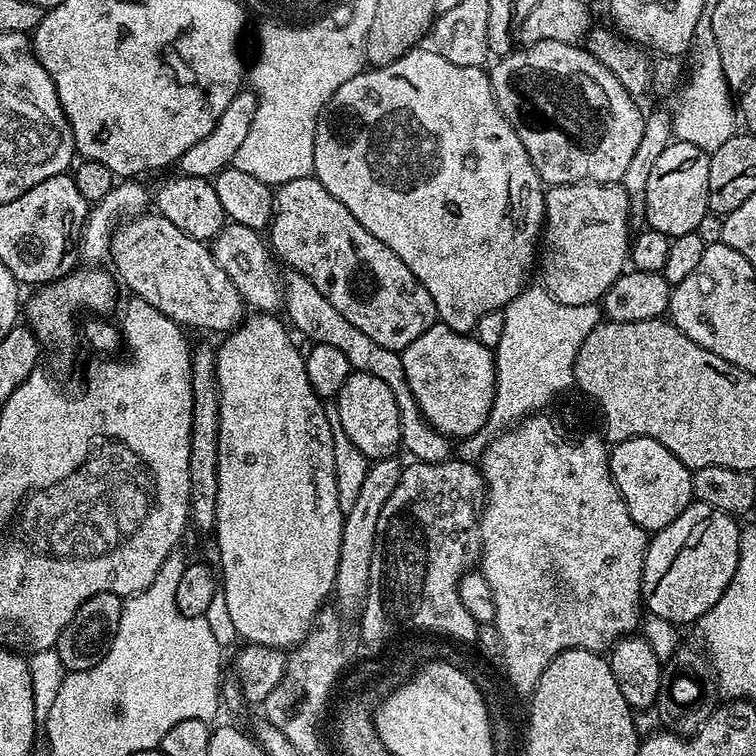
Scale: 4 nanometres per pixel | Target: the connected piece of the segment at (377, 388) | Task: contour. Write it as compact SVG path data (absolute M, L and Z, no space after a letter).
M353 372L350 378L346 378L346 386L342 386L334 402L338 406L338 418L342 418L342 430L346 430L350 442L354 442L354 446L358 446L358 450L362 450L369 461L386 460L397 455L396 448L398 452L401 447L398 402L394 402L394 394L390 394L390 386L386 386L382 378L374 378L374 374Z

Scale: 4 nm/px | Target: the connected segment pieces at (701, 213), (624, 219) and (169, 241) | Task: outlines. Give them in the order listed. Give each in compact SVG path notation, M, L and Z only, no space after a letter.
M676 140L668 144L666 150L646 181L646 210L644 218L647 227L667 236L681 236L696 231L702 218L708 215L708 187L710 186L710 155L690 142Z
M558 184L549 187L544 194L544 227L542 239L538 245L538 276L541 276L544 288L557 299L558 302L566 303L569 306L586 306L603 301L606 290L614 286L620 273L625 271L629 263L628 246L630 243L630 213L628 211L628 195L621 184Z
M141 214L128 219L117 227L112 234L110 264L118 277L119 283L132 291L131 295L142 302L150 302L154 310L166 314L174 323L185 330L205 328L208 332L227 334L239 327L246 316L246 305L242 294L238 294L238 286L230 282L230 277L218 262L214 262L212 249L205 241L190 238L190 234L182 234L174 222L170 222L159 214Z

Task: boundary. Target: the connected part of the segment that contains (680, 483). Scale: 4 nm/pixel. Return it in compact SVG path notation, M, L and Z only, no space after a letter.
M630 438L621 440L611 449L608 461L612 471L612 480L618 486L622 498L626 502L626 510L630 510L630 518L638 522L649 534L661 532L682 510L693 503L692 473L662 442L654 438Z

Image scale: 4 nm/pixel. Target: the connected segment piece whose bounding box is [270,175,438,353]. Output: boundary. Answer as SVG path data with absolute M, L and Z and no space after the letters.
M315 175L294 178L294 182L279 185L275 189L274 195L276 210L272 213L270 225L270 233L272 232L272 240L270 236L271 251L276 256L280 255L288 263L287 267L291 271L301 272L306 279L314 282L314 286L318 286L318 290L322 290L322 298L326 298L326 302L330 302L330 306L334 306L334 310L338 310L338 314L342 314L342 318L346 318L352 325L358 326L358 330L362 330L362 334L374 338L374 342L378 342L378 346L386 346L386 350L401 353L406 346L410 346L410 342L414 342L414 338L422 338L422 334L426 334L426 330L430 330L430 326L437 323L434 298L430 298L426 286L422 286L418 282L418 278L414 278L410 266L406 266L406 262L402 262L402 258L398 258L398 254L394 254L394 250L390 250L390 246L378 242L378 238L374 238L374 234L370 234L370 230L366 230L366 226L362 226L362 222L358 222L358 218L354 218L354 214L350 214L350 210L346 210L346 206L342 206L342 202L338 202L338 198L334 198L334 194L330 194L330 190L326 190L326 186L322 186L322 182L318 182Z

